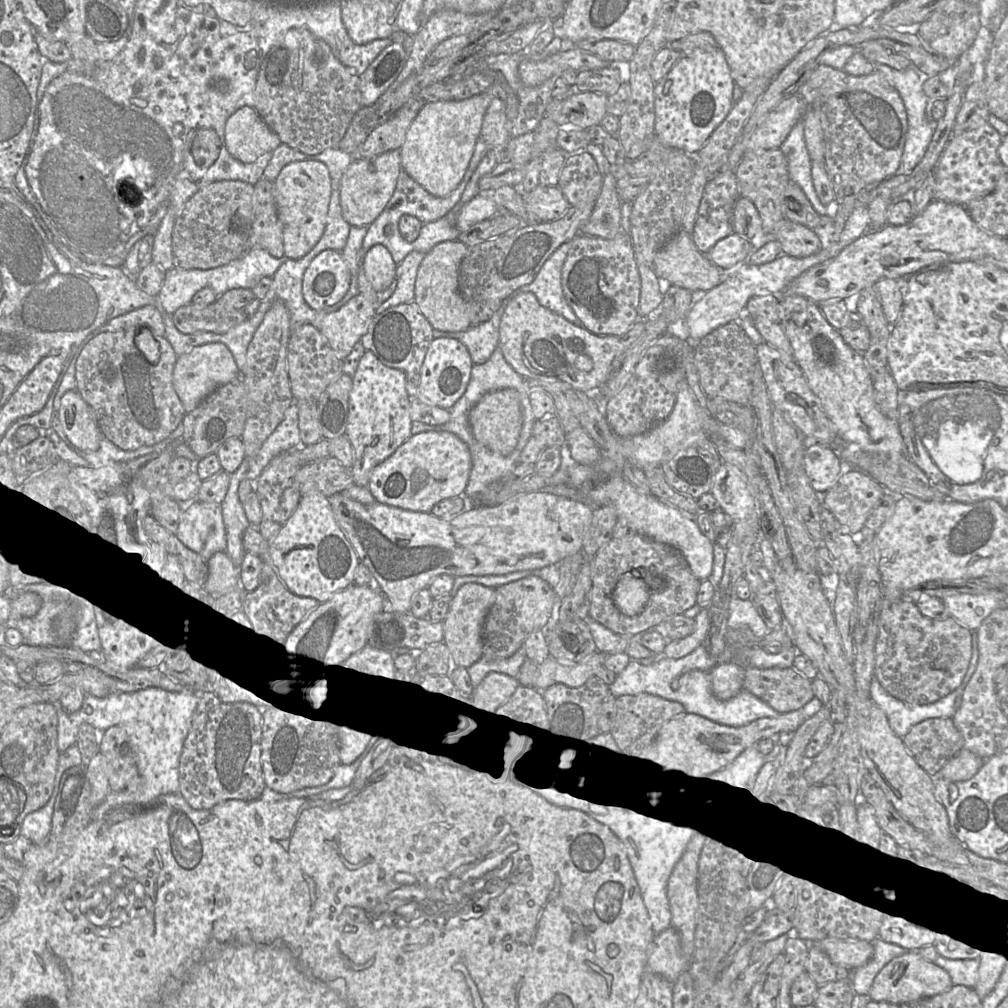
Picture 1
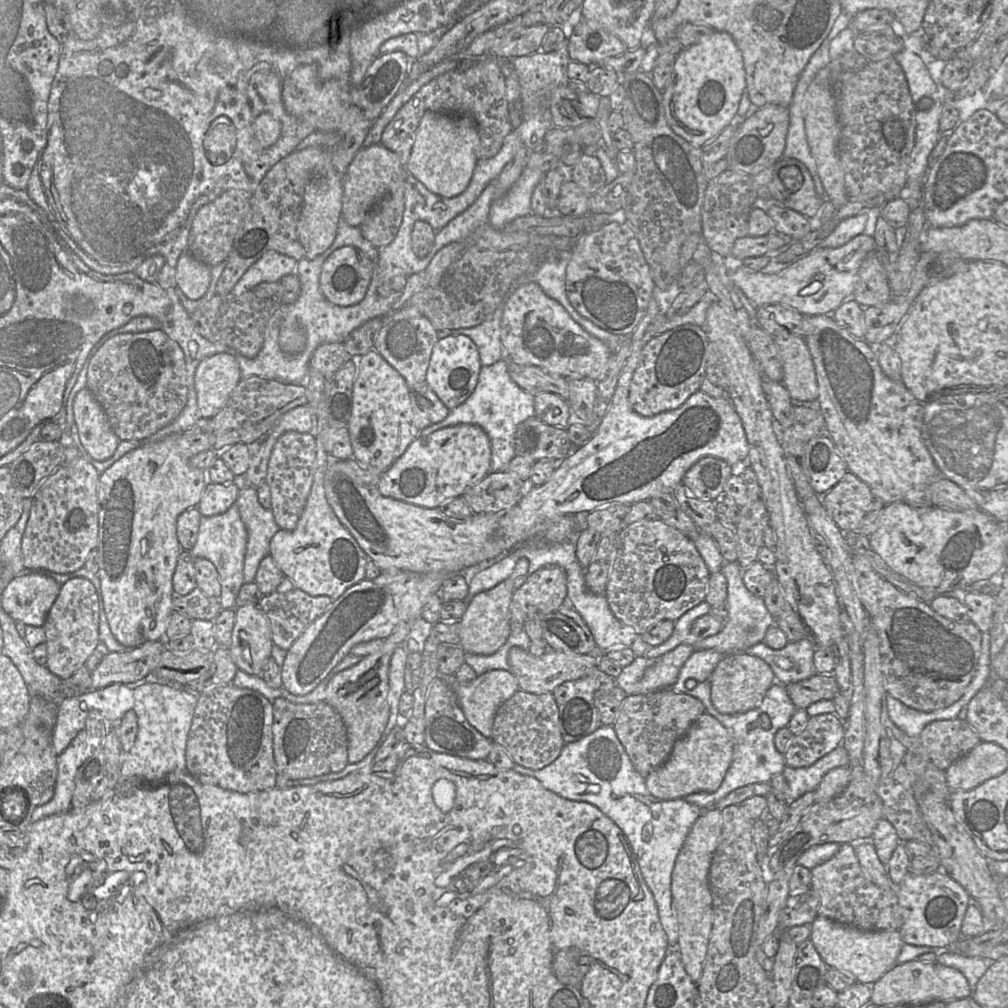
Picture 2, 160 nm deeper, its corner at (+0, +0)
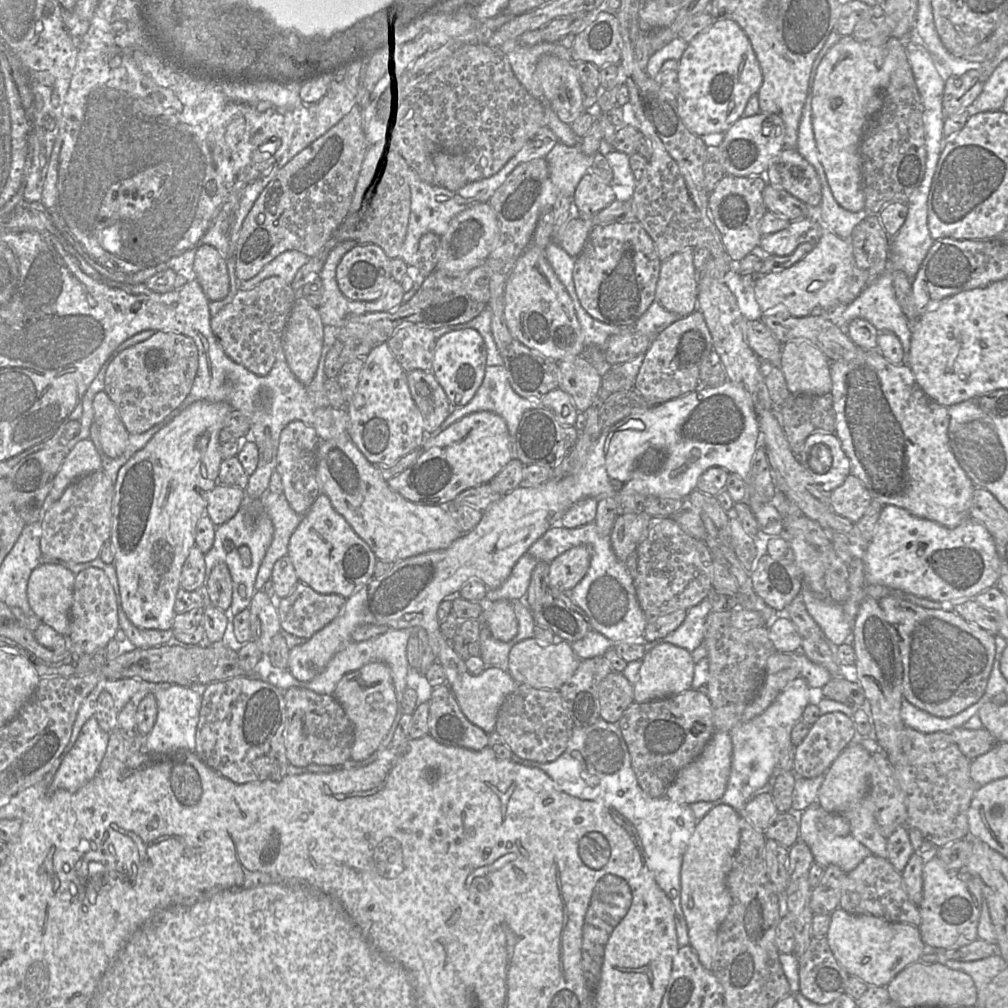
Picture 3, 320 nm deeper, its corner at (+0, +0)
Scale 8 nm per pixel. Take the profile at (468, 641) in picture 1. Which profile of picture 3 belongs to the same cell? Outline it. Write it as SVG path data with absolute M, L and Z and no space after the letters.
M496 600L484 605L481 622L487 625L493 638L502 642L512 640L518 632L517 617L509 600Z

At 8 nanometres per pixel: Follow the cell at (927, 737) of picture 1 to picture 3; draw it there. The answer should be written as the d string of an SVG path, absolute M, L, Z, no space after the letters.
M959 727L950 731L950 734L961 752L970 760L987 753L998 743L984 727L977 730Z

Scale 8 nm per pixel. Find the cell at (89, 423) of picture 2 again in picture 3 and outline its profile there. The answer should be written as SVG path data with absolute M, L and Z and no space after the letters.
M101 391L93 399L93 410L93 421L99 428L99 441L103 453L110 458L119 457L126 448L129 433L115 404Z

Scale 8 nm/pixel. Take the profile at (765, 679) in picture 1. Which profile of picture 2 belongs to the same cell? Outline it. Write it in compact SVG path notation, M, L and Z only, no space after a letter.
M821 674L787 684L785 688L797 710L806 709L820 700L832 700L839 692L836 679Z

